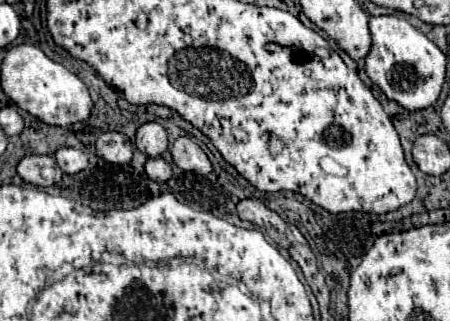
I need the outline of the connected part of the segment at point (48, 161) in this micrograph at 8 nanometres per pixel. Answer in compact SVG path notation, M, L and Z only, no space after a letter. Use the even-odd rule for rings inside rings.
M25 156L17 164L17 174L33 186L53 186L63 176L53 156Z

